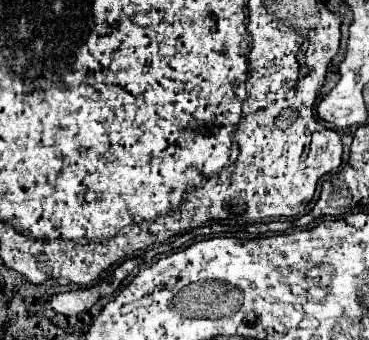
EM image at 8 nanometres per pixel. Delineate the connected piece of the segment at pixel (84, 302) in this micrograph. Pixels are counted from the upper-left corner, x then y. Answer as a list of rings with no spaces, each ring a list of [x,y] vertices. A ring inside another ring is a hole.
[[[103,280],[103,282],[97,282],[97,284],[87,286],[87,288],[59,292],[53,296],[51,306],[55,312],[59,312],[63,316],[75,316],[75,314],[87,312],[99,298],[113,294],[113,292],[115,292],[115,288]]]

